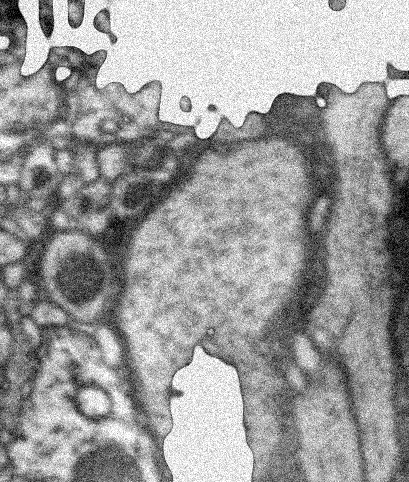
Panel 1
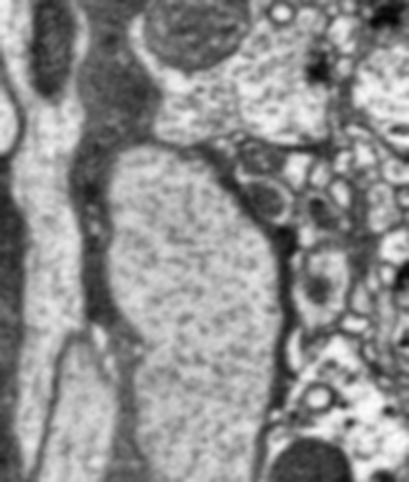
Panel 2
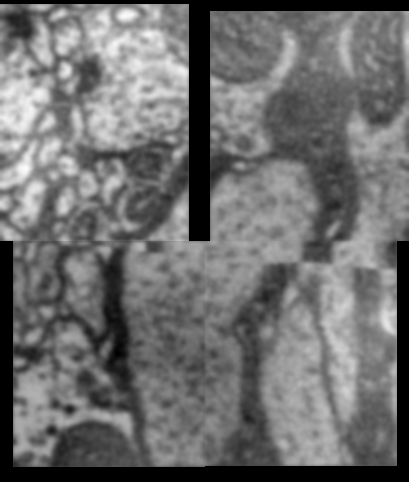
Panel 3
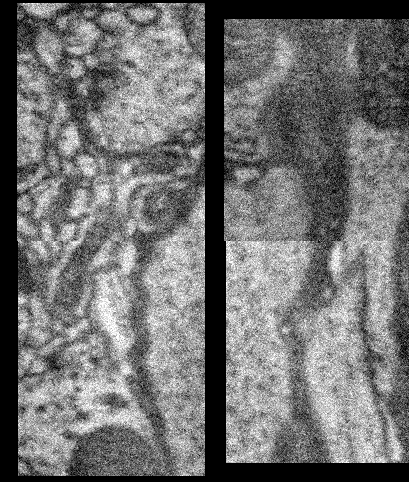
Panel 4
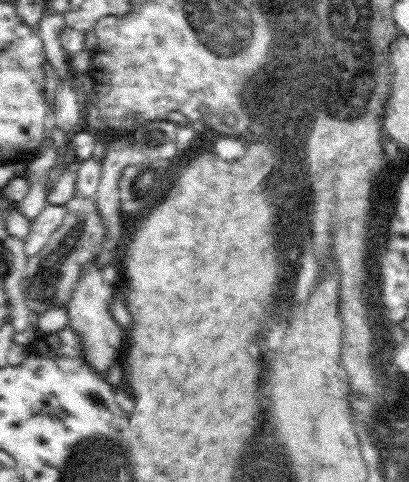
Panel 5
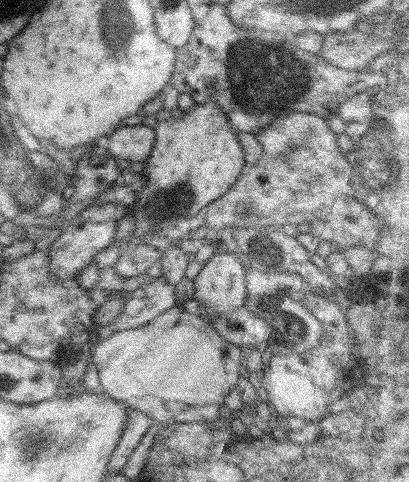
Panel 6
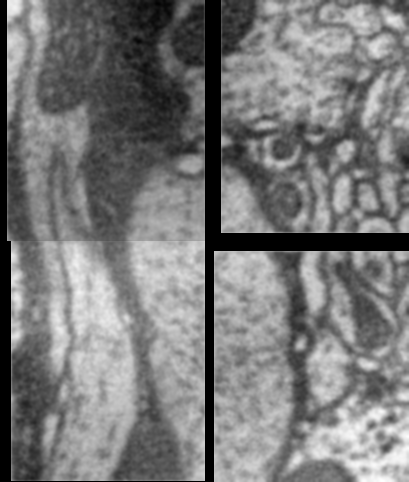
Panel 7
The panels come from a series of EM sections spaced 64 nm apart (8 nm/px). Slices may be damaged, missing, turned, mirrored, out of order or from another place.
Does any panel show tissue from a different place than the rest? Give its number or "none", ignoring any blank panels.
6

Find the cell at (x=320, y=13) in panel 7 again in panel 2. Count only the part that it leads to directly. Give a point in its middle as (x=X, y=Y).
(x=344, y=32)

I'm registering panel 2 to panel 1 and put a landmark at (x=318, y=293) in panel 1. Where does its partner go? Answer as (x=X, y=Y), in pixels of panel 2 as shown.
(x=85, y=297)

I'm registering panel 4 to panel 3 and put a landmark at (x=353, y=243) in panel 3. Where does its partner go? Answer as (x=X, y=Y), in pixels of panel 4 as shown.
(x=364, y=241)

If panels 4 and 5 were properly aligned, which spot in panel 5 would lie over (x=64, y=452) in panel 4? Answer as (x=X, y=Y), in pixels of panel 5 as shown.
(x=54, y=450)

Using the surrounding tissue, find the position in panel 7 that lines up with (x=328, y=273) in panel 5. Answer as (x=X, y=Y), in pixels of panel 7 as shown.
(x=74, y=256)

